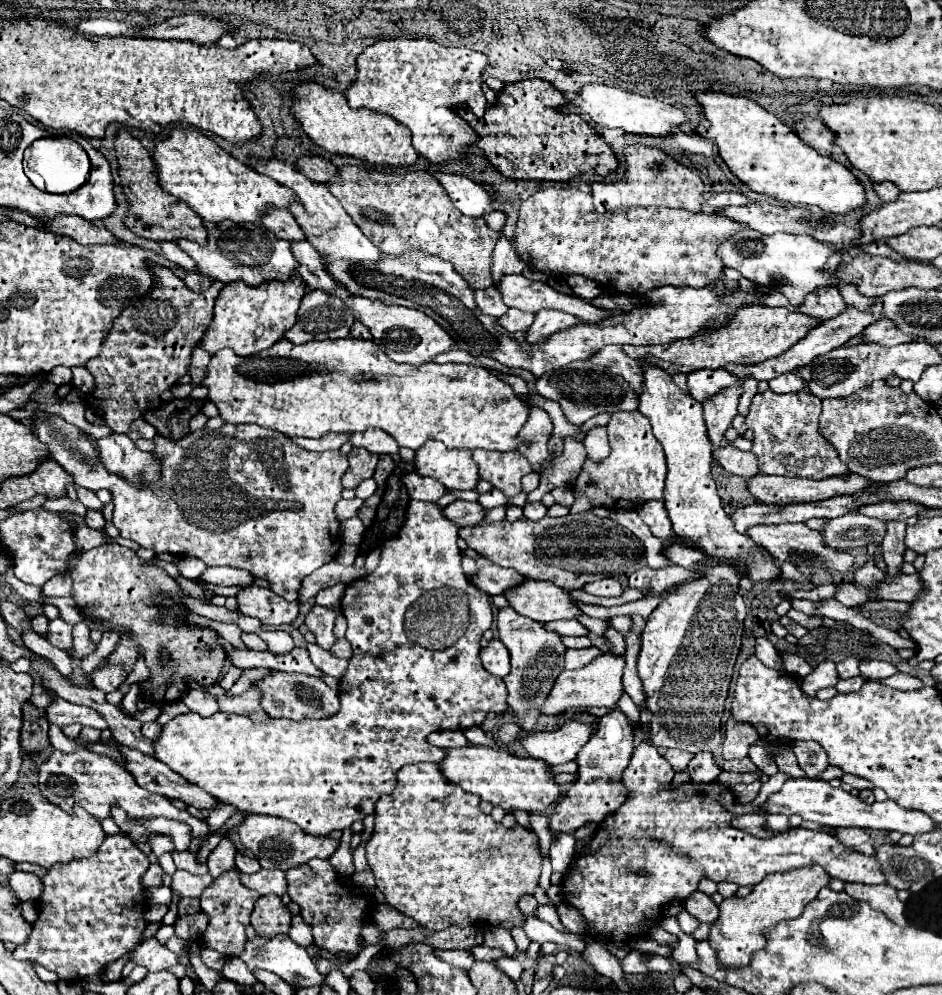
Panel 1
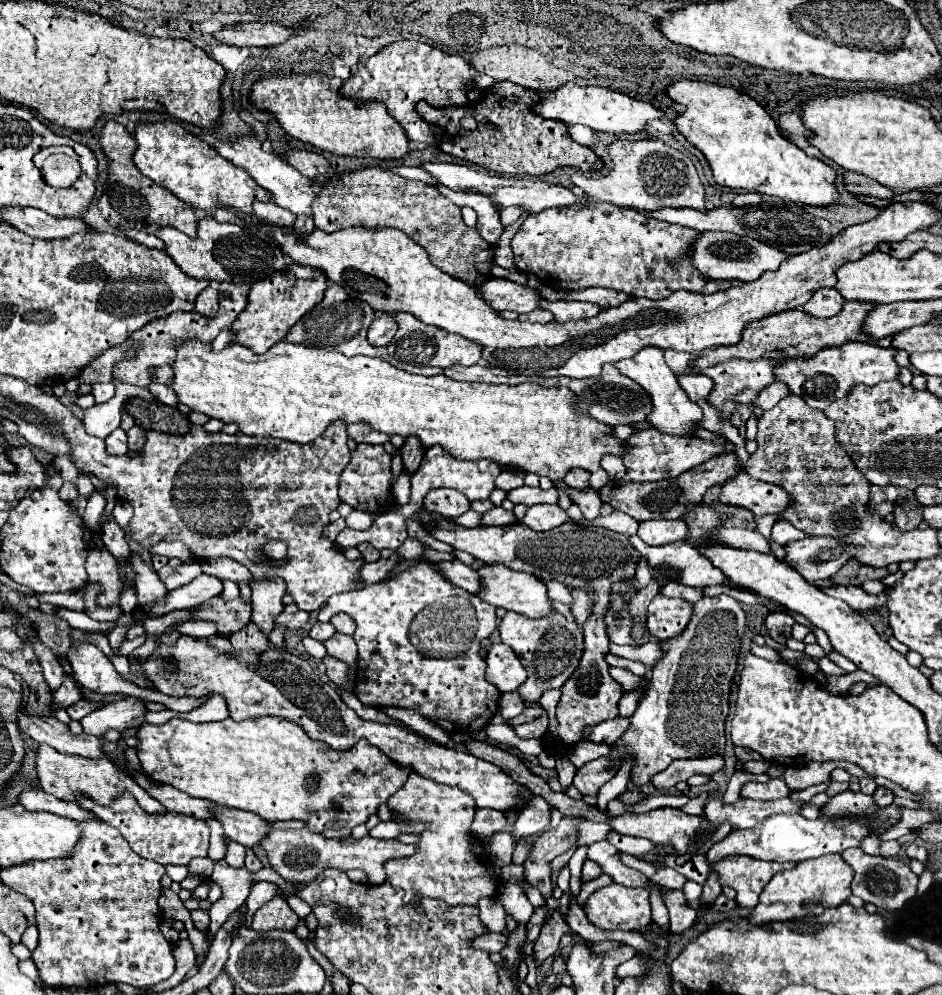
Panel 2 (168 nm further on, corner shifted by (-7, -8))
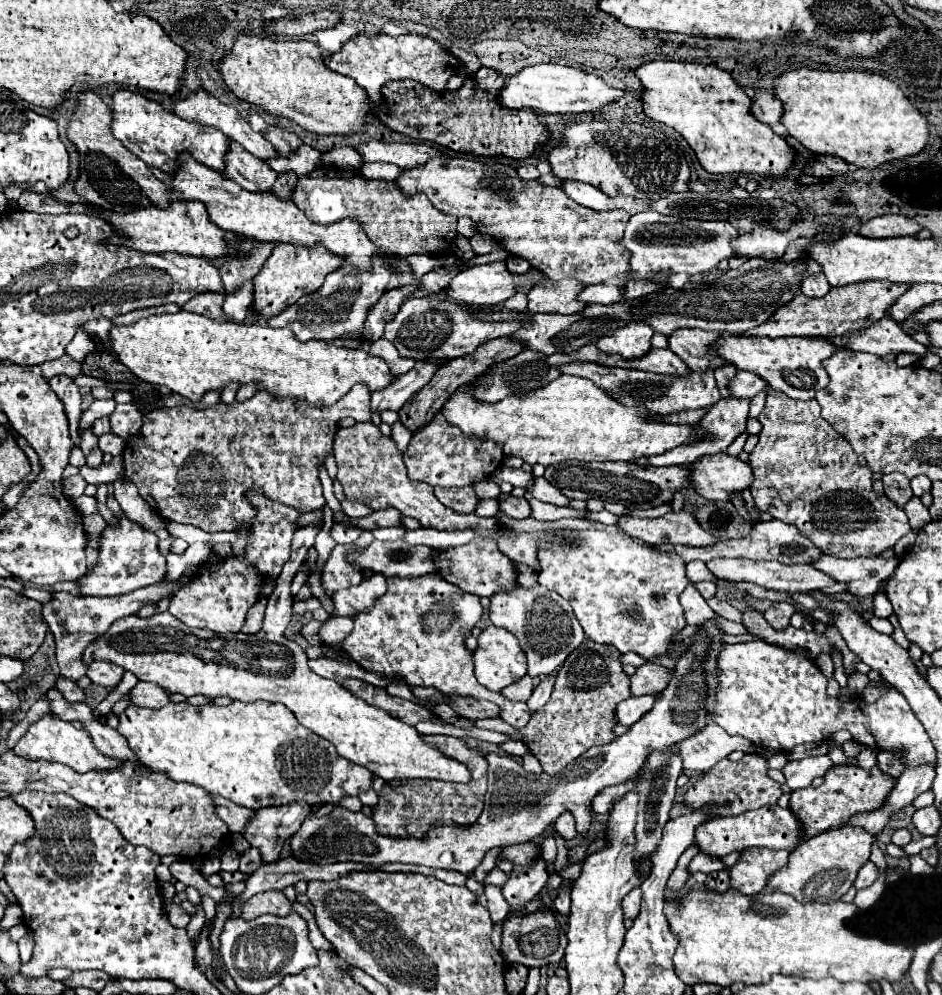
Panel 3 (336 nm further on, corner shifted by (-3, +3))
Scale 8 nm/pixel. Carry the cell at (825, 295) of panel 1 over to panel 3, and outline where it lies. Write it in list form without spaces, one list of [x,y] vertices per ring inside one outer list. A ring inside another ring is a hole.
[[[815,273],[815,275],[807,277],[807,279],[801,283],[801,291],[803,291],[807,297],[823,297],[823,295],[827,295],[829,289],[831,289],[831,285],[827,283],[827,279],[825,279],[823,273]]]

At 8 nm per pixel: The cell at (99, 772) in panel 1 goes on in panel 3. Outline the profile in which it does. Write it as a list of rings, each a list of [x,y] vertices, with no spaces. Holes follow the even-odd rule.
[[[43,715],[39,721],[29,725],[27,733],[17,741],[15,753],[31,757],[31,759],[63,763],[63,765],[71,767],[73,771],[77,771],[77,773],[113,769],[113,767],[117,767],[121,763],[121,761],[117,761],[113,757],[107,757],[107,755],[99,753],[97,747],[93,745],[91,735],[85,729],[75,729],[71,723],[65,723],[65,721],[61,721],[61,719],[53,717],[53,715]]]

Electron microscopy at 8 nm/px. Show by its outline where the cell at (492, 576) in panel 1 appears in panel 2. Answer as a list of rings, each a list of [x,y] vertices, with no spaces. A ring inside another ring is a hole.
[[[453,560],[453,562],[439,562],[439,570],[441,574],[453,582],[455,586],[467,590],[469,594],[477,596],[481,592],[481,580],[479,580],[479,572],[475,568],[469,568],[465,566],[463,562],[459,560]]]

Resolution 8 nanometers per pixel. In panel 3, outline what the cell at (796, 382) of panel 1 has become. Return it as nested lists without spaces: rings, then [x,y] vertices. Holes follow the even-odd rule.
[[[737,371],[735,377],[727,385],[731,397],[743,397],[743,399],[753,399],[759,391],[767,389],[767,383],[761,377],[755,377],[755,373],[747,371]]]

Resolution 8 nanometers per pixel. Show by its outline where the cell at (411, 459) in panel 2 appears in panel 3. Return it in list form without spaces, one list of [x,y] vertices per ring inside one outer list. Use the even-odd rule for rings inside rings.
[[[499,337],[495,341],[487,341],[485,345],[479,345],[479,349],[475,349],[475,353],[471,353],[467,357],[449,359],[443,367],[439,367],[439,373],[435,373],[435,377],[419,393],[415,393],[413,401],[407,403],[407,405],[403,405],[403,409],[399,411],[399,419],[411,431],[421,429],[423,425],[427,425],[433,419],[435,411],[439,411],[443,407],[443,403],[447,401],[447,397],[451,397],[461,385],[471,383],[477,375],[481,375],[483,371],[487,371],[491,365],[501,363],[501,361],[507,361],[509,357],[515,357],[521,351],[523,351],[523,343],[515,341],[513,337]]]

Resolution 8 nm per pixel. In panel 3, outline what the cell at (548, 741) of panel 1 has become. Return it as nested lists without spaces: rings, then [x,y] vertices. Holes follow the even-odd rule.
[[[659,693],[653,695],[641,695],[641,697],[629,697],[627,701],[617,705],[617,719],[621,725],[633,725],[637,723],[647,711],[651,711],[651,705],[657,701]]]

